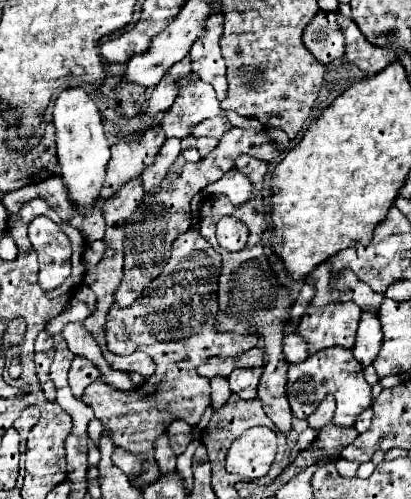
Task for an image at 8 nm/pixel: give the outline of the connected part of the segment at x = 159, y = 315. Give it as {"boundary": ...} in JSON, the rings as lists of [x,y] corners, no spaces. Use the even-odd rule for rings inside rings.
{"boundary":[[[193,217],[193,227],[175,239],[161,275],[143,289],[139,299],[129,307],[113,303],[105,321],[107,349],[117,355],[131,355],[137,349],[149,355],[153,351],[157,373],[133,389],[133,393],[117,391],[97,379],[85,387],[81,397],[85,405],[95,411],[103,429],[111,431],[113,445],[149,457],[149,471],[141,477],[143,483],[151,479],[151,475],[161,475],[153,457],[155,439],[165,433],[167,425],[175,419],[183,419],[195,427],[209,405],[209,381],[197,375],[197,367],[209,357],[237,357],[259,343],[259,335],[255,333],[223,333],[215,327],[221,255],[201,237],[197,223],[199,217]],[[175,299],[179,299],[179,303],[175,303]]]}

